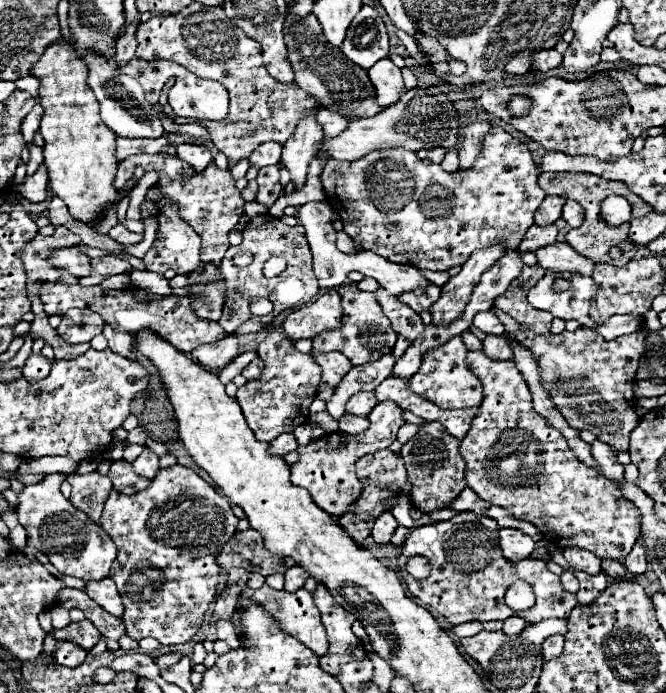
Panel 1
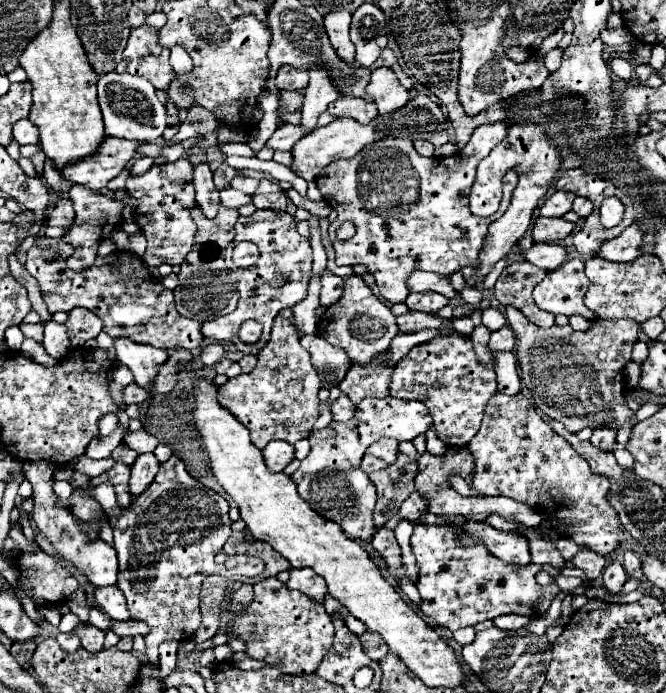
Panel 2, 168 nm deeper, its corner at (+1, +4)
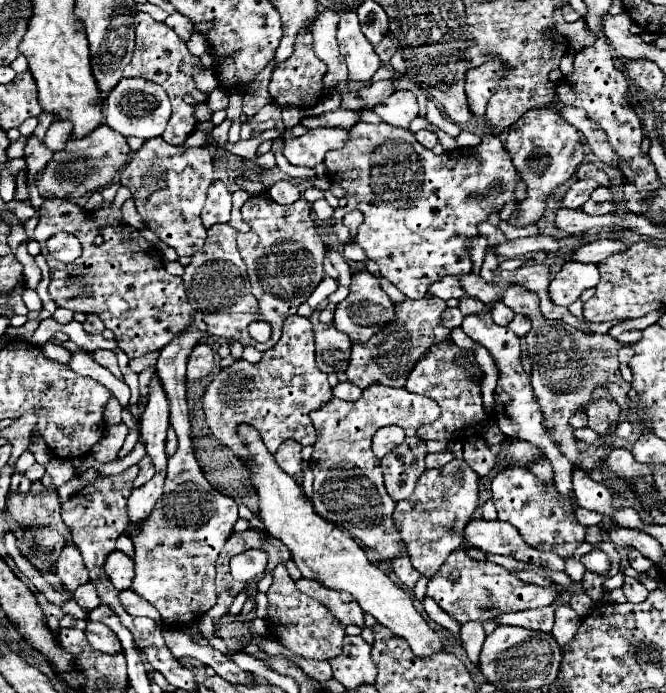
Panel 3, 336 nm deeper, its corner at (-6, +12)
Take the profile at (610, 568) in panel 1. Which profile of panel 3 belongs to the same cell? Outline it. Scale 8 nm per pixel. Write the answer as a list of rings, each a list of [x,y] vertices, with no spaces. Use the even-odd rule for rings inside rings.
[[[625,576],[625,582],[623,582],[621,590],[625,592],[629,602],[643,602],[647,598],[647,594],[649,594],[647,588],[637,578],[629,578],[629,576]]]

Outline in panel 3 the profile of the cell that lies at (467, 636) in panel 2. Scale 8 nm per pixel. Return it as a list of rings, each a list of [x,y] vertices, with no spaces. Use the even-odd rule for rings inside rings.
[[[467,622],[461,626],[461,640],[463,640],[463,648],[469,656],[469,660],[473,664],[477,664],[479,660],[479,652],[481,652],[481,646],[485,642],[485,630],[481,624],[477,622]]]

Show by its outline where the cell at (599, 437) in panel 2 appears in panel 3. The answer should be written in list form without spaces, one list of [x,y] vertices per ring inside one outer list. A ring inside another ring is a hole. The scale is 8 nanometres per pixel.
[[[597,388],[595,404],[585,410],[589,428],[597,434],[611,434],[619,422],[619,410],[621,408],[617,404],[611,404],[611,400],[607,400],[607,392],[603,392],[603,388]]]

